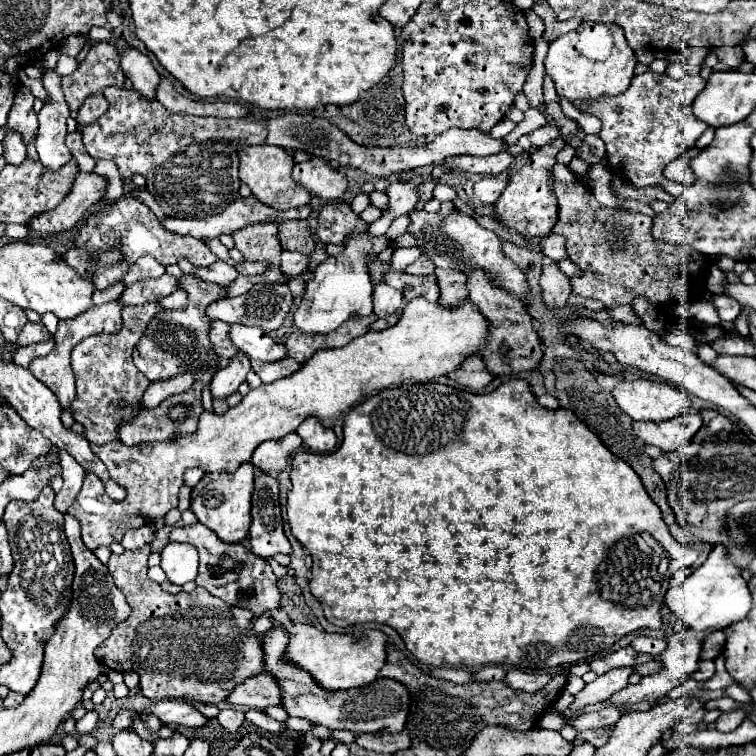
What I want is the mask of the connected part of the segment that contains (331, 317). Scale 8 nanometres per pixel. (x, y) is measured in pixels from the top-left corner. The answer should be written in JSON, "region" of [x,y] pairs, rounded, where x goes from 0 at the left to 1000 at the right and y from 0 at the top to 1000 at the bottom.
{"region":[[[487,307],[476,312],[460,312],[455,317],[458,331],[447,341],[431,341],[426,349],[418,352],[413,360],[413,368],[405,373],[405,384],[399,389],[399,397],[389,413],[389,431],[399,442],[434,442],[444,437],[455,423],[460,423],[466,415],[489,418],[492,415],[492,381],[487,365],[487,339],[505,333],[513,325],[511,312],[492,315]]]}

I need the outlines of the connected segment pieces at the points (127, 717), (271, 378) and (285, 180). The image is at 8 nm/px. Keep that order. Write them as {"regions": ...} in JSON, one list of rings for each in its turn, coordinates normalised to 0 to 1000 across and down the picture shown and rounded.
{"regions":[[[[159,939],[159,942],[153,944],[153,950],[148,952],[148,966],[153,966],[153,968],[169,966],[169,963],[175,960],[175,947],[177,947],[177,944],[180,944],[177,939]]],[[[376,474],[368,479],[345,479],[332,476],[333,488],[343,496],[351,508],[360,507],[368,500],[384,497],[386,492],[392,492],[397,487],[397,481],[386,474]]],[[[323,193],[315,201],[315,212],[317,212],[317,238],[333,251],[333,257],[344,267],[349,267],[365,278],[398,274],[410,267],[410,262],[413,262],[410,254],[407,251],[402,254],[402,249],[386,238],[389,212],[376,196],[370,196],[370,193]]]]}

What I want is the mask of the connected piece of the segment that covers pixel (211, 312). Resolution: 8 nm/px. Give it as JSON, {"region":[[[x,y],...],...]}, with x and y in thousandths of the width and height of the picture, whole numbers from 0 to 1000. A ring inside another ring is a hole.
{"region":[[[339,376],[333,378],[323,392],[315,394],[296,394],[296,397],[286,397],[275,405],[275,418],[286,421],[286,423],[296,423],[302,429],[312,426],[312,429],[328,429],[328,431],[341,431],[349,439],[360,439],[368,437],[376,426],[376,418],[381,415],[386,405],[386,386],[381,381],[381,376]]]}

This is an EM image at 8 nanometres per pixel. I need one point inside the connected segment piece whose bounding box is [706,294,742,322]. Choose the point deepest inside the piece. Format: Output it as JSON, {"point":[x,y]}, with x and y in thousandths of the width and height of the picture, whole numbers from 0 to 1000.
{"point":[963,409]}

